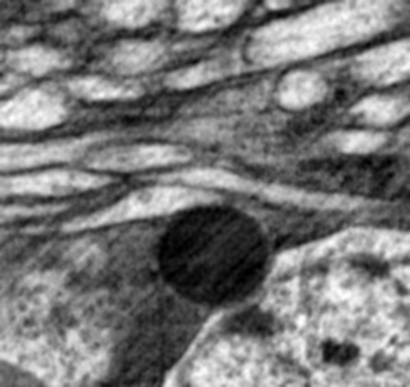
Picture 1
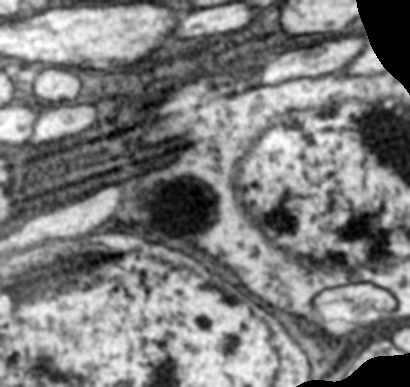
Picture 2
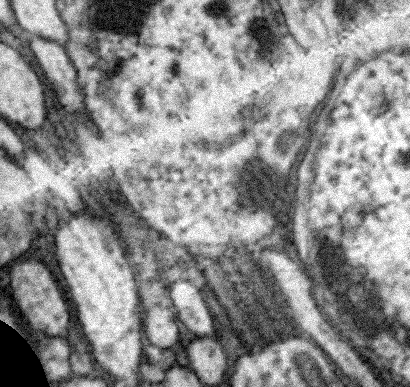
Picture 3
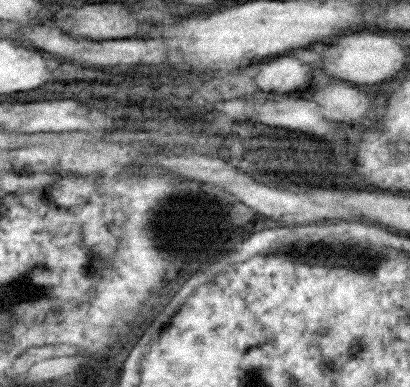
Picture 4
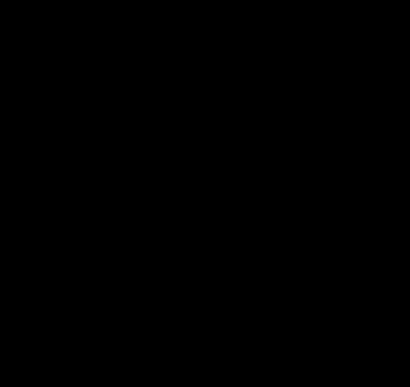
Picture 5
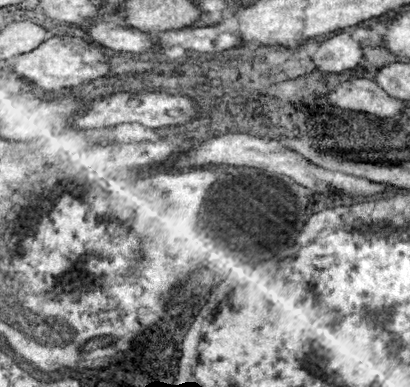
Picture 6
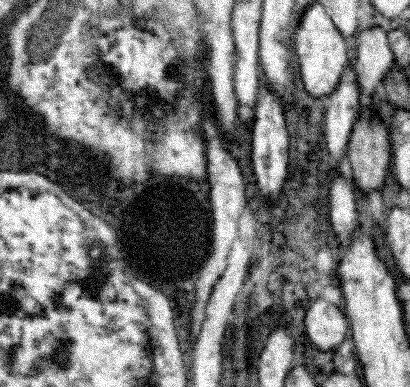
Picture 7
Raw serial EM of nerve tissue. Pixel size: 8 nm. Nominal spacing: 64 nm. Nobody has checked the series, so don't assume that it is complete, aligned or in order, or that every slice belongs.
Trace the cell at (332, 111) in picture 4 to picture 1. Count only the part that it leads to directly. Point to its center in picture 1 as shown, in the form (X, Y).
(375, 111)

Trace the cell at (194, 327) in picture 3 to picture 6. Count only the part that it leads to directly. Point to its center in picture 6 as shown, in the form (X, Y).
(362, 94)

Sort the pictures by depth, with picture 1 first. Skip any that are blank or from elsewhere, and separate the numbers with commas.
1, 7, 6, 4, 2, 3

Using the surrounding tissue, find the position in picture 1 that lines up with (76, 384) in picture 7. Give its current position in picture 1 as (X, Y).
(368, 335)

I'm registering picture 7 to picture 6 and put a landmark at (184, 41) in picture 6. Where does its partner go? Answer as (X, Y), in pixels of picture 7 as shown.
(339, 164)

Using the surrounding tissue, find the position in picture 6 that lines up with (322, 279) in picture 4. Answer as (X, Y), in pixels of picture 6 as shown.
(384, 255)

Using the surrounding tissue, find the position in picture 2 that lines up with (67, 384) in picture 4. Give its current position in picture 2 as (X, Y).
(340, 329)

